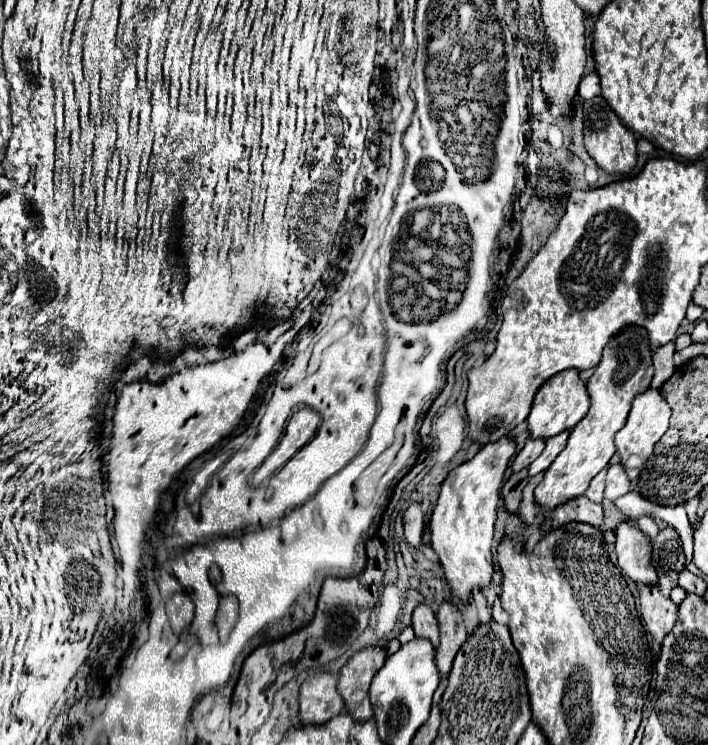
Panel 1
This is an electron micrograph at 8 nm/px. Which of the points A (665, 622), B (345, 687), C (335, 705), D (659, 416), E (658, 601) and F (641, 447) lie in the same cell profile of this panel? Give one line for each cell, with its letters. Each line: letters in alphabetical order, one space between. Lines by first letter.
A E
B
C
D F

